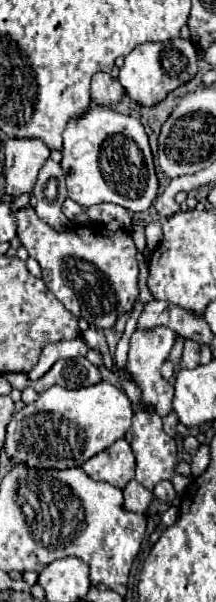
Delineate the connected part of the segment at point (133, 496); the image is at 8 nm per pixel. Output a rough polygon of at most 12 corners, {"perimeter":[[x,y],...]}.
{"perimeter":[[137,480],[123,490],[125,508],[143,514],[153,494]]}

